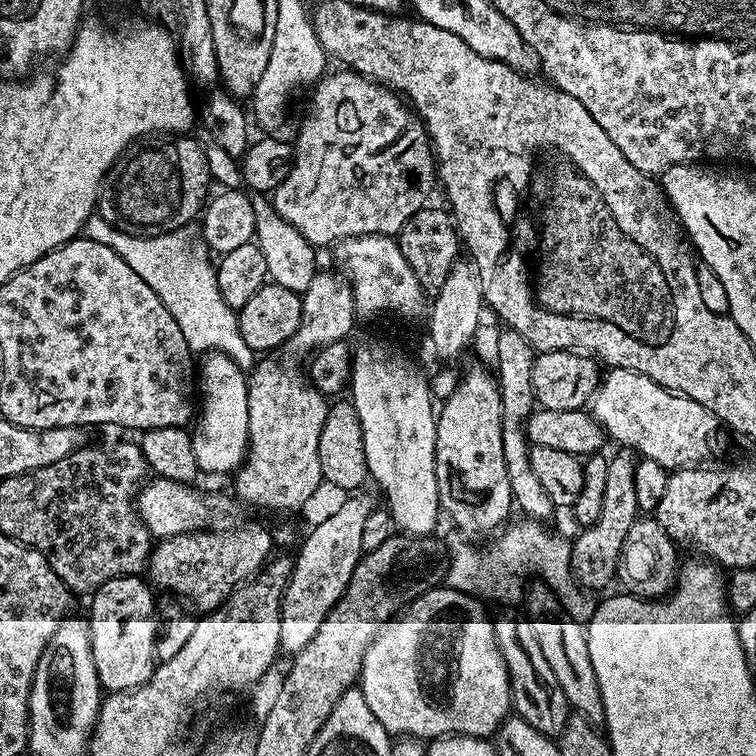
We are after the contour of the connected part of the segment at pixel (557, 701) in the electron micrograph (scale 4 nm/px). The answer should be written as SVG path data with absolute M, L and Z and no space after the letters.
M504 612L495 617L492 632L496 635L496 645L504 659L508 671L508 685L512 691L512 708L515 715L529 723L534 730L551 738L559 737L566 726L570 715L568 699L562 694L562 686L558 686L558 678L554 678L546 657L542 655L542 646L538 646L538 638L534 638L531 619L523 615L511 616Z

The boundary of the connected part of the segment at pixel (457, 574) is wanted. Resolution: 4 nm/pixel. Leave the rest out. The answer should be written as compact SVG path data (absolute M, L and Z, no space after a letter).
M521 521L512 525L485 555L473 552L462 544L458 545L450 554L445 585L468 595L478 596L484 592L494 596L509 586L517 576L518 568L534 568L541 575L539 577L543 583L556 592L560 599L567 600L574 589L571 579L571 543L550 534L539 521Z

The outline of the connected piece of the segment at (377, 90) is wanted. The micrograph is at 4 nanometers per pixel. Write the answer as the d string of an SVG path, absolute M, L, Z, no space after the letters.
M340 70L344 72L329 71L315 85L316 93L312 96L312 113L304 120L304 125L300 128L300 133L294 139L294 155L288 176L271 193L270 199L277 213L290 222L295 230L298 230L302 237L315 246L321 244L335 245L341 240L348 240L352 236L369 236L378 234L379 236L395 237L402 230L402 226L412 215L425 207L429 203L428 195L432 192L432 183L435 185L438 180L438 165L434 155L434 149L428 138L428 130L424 126L424 121L416 115L415 111L391 88L385 88L383 84L377 84L375 80L369 80L366 76L361 76L358 72L351 70Z

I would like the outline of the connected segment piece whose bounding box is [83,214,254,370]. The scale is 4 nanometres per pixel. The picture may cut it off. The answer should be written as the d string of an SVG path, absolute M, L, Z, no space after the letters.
M93 214L84 223L83 231L83 235L87 239L102 242L102 246L110 246L110 250L114 250L114 254L118 254L118 258L122 258L126 262L126 266L130 266L130 270L134 270L134 274L138 274L138 278L142 278L142 282L146 282L146 286L150 286L150 290L154 290L154 294L158 294L158 298L164 303L166 310L170 310L174 322L178 322L178 326L182 330L182 338L186 338L188 349L194 354L221 352L232 359L238 367L245 370L251 369L254 364L254 354L250 350L250 346L246 346L246 342L242 342L242 332L238 330L236 321L237 313L230 306L226 306L226 302L218 290L213 261L208 261L210 249L203 239L196 237L195 240L194 237L187 236L186 233L187 231L181 230L179 232L163 232L157 236L135 236L118 230L99 214Z

